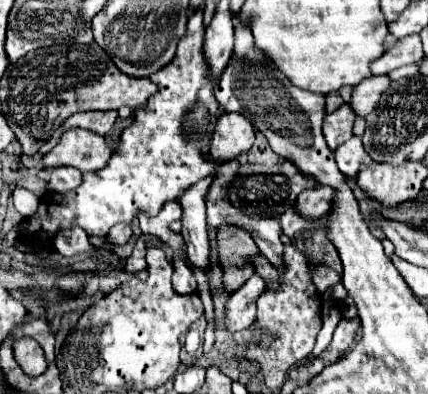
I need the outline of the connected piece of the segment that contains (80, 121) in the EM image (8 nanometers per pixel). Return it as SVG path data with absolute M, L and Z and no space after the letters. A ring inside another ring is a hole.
M85 111L75 113L75 127L89 129L99 135L107 135L117 119L117 111Z

